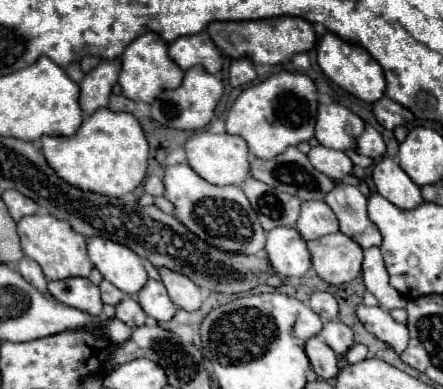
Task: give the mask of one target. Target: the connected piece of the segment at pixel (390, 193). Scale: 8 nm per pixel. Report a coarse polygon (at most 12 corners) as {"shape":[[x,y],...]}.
{"shape":[[392,157],[372,165],[380,195],[396,207],[422,203],[420,187]]}

